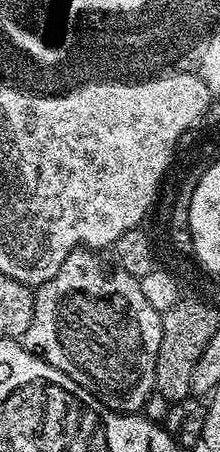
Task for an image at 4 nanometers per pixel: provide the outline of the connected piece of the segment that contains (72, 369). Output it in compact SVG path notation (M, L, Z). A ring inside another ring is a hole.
M73 249L67 259L63 259L59 271L55 271L47 283L36 286L31 327L27 327L23 344L28 353L51 363L51 367L75 379L81 388L97 394L109 409L116 413L140 414L155 392L162 314L147 303L141 283L116 264L112 256L105 256L109 255L95 249Z

